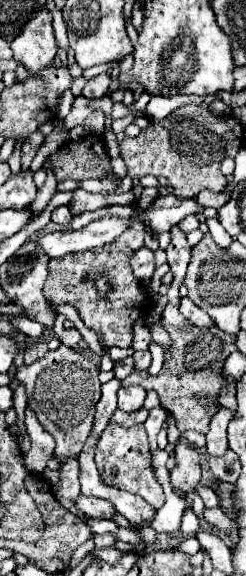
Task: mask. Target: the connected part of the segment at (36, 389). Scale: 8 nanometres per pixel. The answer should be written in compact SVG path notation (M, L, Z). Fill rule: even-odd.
M59 345L57 351L47 351L45 357L31 365L17 367L17 381L25 385L29 409L37 415L41 427L55 439L55 457L77 457L91 431L95 417L95 405L101 397L101 383L97 379L99 367L87 357L67 345Z

